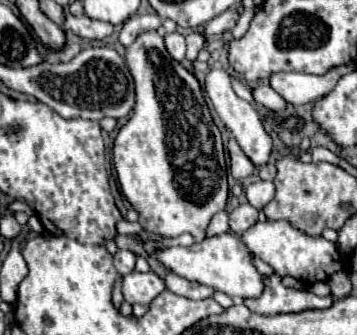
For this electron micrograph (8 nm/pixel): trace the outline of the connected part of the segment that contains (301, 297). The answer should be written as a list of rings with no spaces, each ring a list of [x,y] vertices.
[[[272,273],[270,277],[262,275],[264,291],[260,297],[246,299],[244,305],[260,315],[278,315],[278,313],[300,313],[306,309],[328,309],[332,297],[318,297],[312,291],[300,291],[284,287],[282,277]]]

